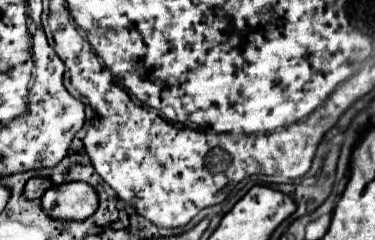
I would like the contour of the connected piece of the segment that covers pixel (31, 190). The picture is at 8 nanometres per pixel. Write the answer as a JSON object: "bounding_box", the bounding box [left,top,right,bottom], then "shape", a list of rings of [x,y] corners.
{"bounding_box":[24,177,52,199],"shape":[[[32,177],[26,187],[24,187],[24,199],[40,199],[42,193],[50,187],[52,183],[48,179],[42,179],[42,177]]]}

